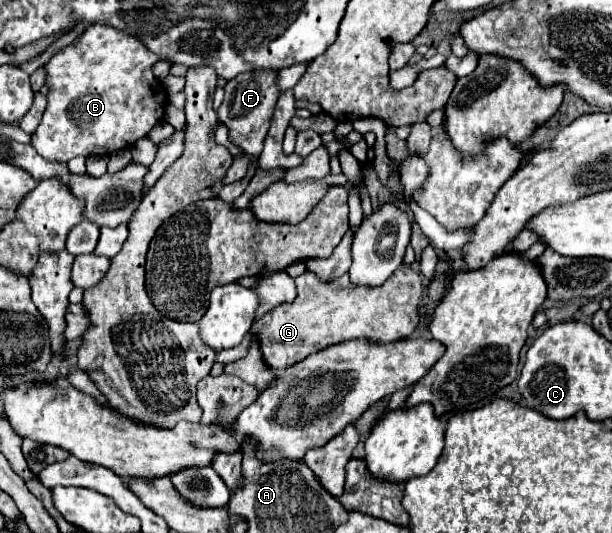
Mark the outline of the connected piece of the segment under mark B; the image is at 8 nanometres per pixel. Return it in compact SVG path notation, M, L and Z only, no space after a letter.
M89 25L71 45L67 45L67 47L61 49L59 53L55 53L55 55L43 65L43 69L45 69L45 73L47 73L45 83L47 83L47 87L51 87L51 89L49 89L49 93L47 93L47 109L45 109L45 113L43 113L43 121L41 121L41 125L37 127L37 131L31 135L31 137L33 137L33 143L31 143L31 145L35 147L35 151L37 151L43 159L67 163L69 159L73 159L73 157L77 157L77 155L83 155L83 157L89 157L89 155L111 155L111 153L115 153L115 151L121 151L121 149L131 147L137 139L147 137L147 133L163 119L163 111L165 111L165 105L167 105L167 93L165 93L161 81L153 75L153 65L155 65L157 61L161 61L161 59L159 59L153 51L149 51L139 39L135 39L135 37L131 37L131 35L125 35L123 31L117 31L117 29L109 27L109 25Z

